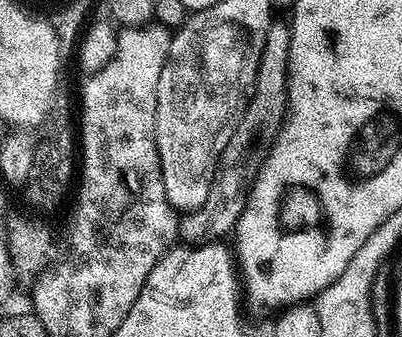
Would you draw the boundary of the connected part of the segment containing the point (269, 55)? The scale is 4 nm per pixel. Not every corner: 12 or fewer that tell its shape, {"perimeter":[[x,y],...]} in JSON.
{"perimeter":[[272,19],[188,245],[234,233],[289,111],[291,26]]}

